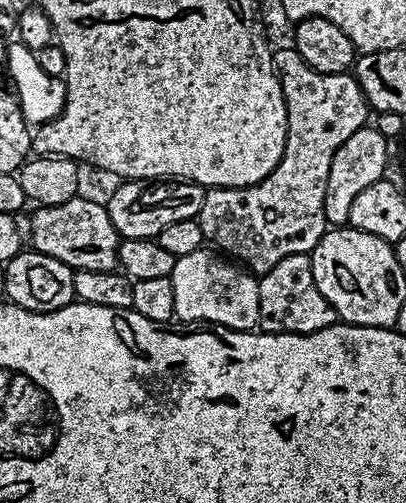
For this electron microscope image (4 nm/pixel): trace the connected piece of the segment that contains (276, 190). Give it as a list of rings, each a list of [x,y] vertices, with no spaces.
[[[293,48],[278,51],[275,49],[272,61],[286,105],[284,156],[280,164],[276,164],[276,168],[272,168],[272,172],[256,184],[207,189],[204,204],[197,216],[203,239],[207,243],[213,244],[223,255],[237,260],[258,276],[266,274],[273,266],[280,264],[284,256],[309,254],[326,235],[328,223],[324,216],[324,188],[328,188],[328,168],[332,168],[332,156],[336,156],[336,148],[340,148],[340,144],[344,144],[344,140],[348,140],[352,132],[367,125],[369,118],[366,117],[372,114],[372,109],[353,73],[316,72],[308,68],[308,64],[304,64],[302,57]]]

